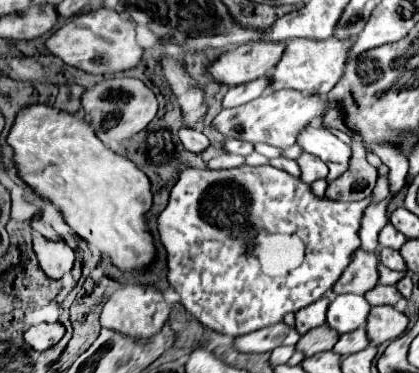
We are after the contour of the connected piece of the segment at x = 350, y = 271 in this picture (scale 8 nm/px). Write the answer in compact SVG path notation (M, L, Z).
M357 250L349 268L343 272L341 280L333 286L335 294L365 294L377 284L377 256L365 250Z

